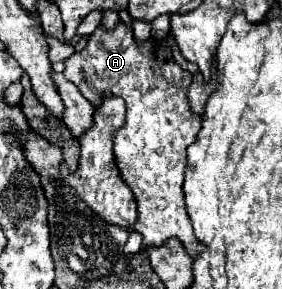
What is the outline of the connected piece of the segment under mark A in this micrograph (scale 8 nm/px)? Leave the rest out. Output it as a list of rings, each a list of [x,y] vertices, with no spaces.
[[[118,22],[118,26],[112,32],[106,32],[102,26],[98,26],[96,32],[88,38],[86,48],[82,52],[72,54],[68,60],[64,60],[64,64],[66,64],[64,76],[70,82],[74,82],[78,90],[94,106],[100,106],[102,96],[106,92],[112,96],[120,96],[126,102],[126,124],[116,134],[114,154],[116,154],[116,164],[120,168],[120,174],[130,184],[138,202],[138,218],[132,224],[132,230],[142,234],[142,250],[150,246],[162,246],[166,240],[176,238],[184,244],[188,256],[196,258],[202,252],[202,244],[196,240],[192,232],[192,224],[186,214],[184,192],[182,192],[182,180],[186,170],[186,148],[196,142],[196,136],[202,128],[202,118],[192,114],[188,102],[188,88],[192,82],[192,74],[182,70],[176,64],[166,40],[150,38],[148,42],[138,44],[134,40],[132,30],[122,22]]]

